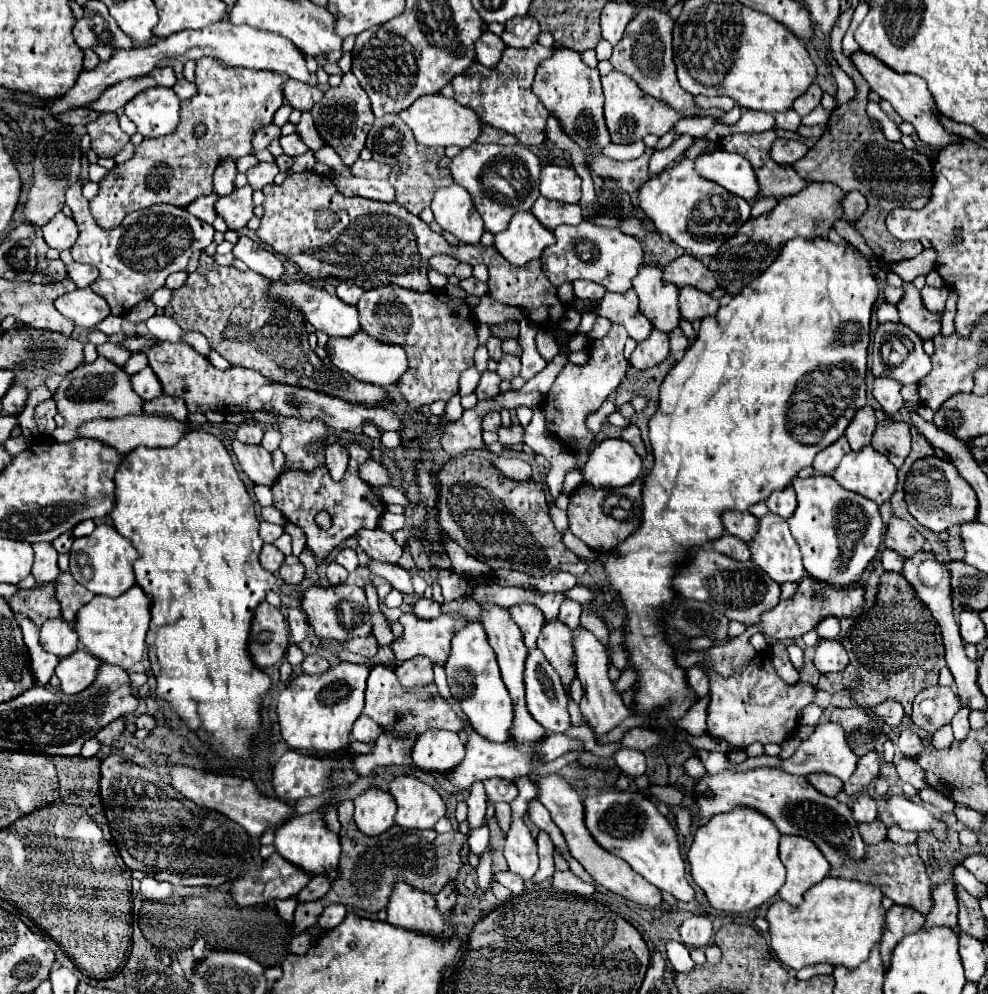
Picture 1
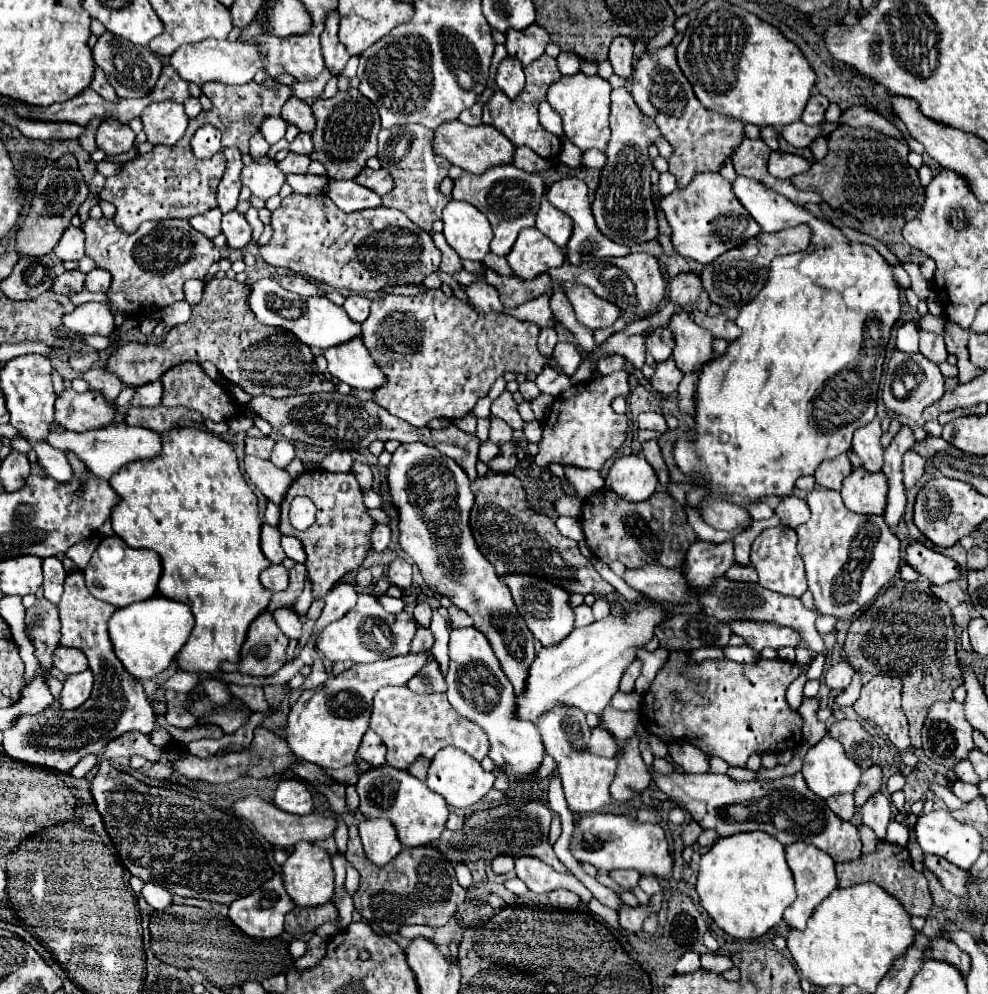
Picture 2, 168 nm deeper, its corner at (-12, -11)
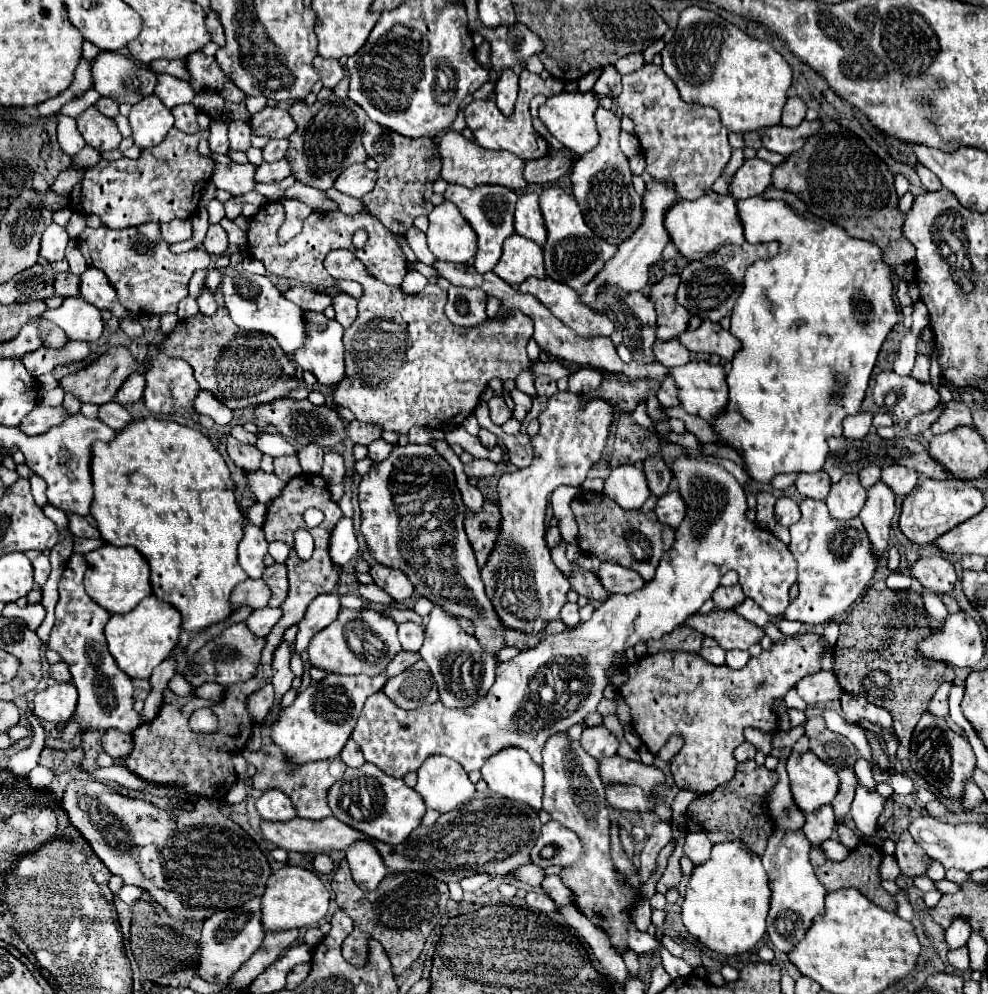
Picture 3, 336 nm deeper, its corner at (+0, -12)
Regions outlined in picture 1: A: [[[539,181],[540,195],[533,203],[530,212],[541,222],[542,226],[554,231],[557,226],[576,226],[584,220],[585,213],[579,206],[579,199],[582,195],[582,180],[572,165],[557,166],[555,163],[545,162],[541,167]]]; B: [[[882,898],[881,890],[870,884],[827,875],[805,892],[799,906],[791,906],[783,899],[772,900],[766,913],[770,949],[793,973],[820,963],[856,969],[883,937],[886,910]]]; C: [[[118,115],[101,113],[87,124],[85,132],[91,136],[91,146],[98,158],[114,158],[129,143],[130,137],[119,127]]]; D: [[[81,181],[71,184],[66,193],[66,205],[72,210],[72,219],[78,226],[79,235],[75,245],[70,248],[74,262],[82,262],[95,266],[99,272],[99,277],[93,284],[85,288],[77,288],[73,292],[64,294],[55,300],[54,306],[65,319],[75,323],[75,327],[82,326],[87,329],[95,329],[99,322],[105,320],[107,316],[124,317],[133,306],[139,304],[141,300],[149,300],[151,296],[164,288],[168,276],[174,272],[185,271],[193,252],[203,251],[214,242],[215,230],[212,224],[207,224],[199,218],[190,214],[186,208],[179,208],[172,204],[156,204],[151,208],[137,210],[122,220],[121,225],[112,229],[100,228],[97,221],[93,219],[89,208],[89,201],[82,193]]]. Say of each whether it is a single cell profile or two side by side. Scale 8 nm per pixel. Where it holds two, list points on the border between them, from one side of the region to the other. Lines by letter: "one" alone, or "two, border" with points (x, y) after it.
A: two, border (539, 195), (565, 203), (578, 203)
B: one
C: one
D: two, border (90, 285), (108, 303), (111, 313)

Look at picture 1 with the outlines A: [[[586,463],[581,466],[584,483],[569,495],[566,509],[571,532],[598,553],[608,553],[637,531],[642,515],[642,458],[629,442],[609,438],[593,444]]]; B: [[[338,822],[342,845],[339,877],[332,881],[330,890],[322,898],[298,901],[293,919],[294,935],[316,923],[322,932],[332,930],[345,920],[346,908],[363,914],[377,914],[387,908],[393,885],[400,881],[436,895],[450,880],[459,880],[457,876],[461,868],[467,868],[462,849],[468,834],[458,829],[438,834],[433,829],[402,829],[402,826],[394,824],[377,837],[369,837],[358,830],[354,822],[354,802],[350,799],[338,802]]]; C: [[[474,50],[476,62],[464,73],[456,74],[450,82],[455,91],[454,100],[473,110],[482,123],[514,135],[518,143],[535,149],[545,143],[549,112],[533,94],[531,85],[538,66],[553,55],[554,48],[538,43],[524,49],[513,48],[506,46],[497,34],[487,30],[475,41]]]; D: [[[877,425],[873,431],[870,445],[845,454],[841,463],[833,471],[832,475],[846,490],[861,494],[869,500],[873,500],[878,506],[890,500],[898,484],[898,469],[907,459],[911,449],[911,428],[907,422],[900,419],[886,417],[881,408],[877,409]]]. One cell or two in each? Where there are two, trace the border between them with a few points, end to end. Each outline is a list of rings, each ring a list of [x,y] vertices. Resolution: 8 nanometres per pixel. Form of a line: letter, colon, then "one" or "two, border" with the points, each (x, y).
A: two, border (638, 478), (626, 485), (615, 488), (596, 487), (587, 482), (584, 483)
B: two, border (346, 907), (342, 903), (331, 903), (316, 918), (316, 922)
C: two, border (506, 46), (502, 50), (499, 60), (492, 68), (483, 65), (478, 60), (476, 61)
D: two, border (869, 445), (880, 451), (898, 468)

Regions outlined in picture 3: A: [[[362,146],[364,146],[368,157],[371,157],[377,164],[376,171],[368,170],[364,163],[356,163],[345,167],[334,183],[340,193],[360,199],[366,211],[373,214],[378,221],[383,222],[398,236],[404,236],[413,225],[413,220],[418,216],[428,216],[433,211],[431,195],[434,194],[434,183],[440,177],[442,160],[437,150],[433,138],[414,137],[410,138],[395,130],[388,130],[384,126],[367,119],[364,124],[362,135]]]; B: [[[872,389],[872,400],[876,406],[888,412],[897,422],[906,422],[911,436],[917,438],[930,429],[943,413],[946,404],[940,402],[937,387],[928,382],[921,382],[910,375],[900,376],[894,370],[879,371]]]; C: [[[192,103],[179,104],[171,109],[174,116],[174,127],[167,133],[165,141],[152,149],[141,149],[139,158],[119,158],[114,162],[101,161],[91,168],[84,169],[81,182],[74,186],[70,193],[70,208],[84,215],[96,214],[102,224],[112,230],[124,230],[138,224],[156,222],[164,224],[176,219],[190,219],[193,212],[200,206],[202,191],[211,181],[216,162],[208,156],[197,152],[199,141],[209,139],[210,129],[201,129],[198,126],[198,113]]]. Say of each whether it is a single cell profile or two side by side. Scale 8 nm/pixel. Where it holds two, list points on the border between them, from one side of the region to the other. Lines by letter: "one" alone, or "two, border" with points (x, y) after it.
A: two, border (376, 171), (374, 186), (360, 199)
B: two, border (940, 403), (929, 411), (918, 412), (906, 422)
C: two, border (173, 127), (185, 132), (196, 131), (199, 127)

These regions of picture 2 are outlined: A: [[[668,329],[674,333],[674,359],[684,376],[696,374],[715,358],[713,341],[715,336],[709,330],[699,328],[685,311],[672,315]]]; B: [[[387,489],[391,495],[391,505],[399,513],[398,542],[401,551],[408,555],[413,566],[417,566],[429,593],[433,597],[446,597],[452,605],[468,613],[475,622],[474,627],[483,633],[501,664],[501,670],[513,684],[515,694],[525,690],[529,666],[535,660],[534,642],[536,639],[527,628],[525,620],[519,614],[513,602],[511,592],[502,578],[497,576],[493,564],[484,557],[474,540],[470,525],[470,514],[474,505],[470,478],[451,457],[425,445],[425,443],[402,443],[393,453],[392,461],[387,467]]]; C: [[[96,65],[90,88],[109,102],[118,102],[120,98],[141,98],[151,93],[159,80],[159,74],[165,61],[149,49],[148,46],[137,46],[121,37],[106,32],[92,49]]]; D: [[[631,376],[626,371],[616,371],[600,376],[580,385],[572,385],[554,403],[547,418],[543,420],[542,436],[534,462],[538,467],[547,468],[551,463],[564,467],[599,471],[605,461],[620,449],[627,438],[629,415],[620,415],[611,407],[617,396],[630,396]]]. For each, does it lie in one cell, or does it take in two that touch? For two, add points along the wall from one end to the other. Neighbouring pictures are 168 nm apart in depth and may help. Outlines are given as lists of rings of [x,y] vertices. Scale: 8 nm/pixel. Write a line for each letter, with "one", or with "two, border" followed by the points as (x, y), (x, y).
A: one
B: one
C: two, border (97, 67), (101, 69), (107, 82), (120, 97)
D: one

